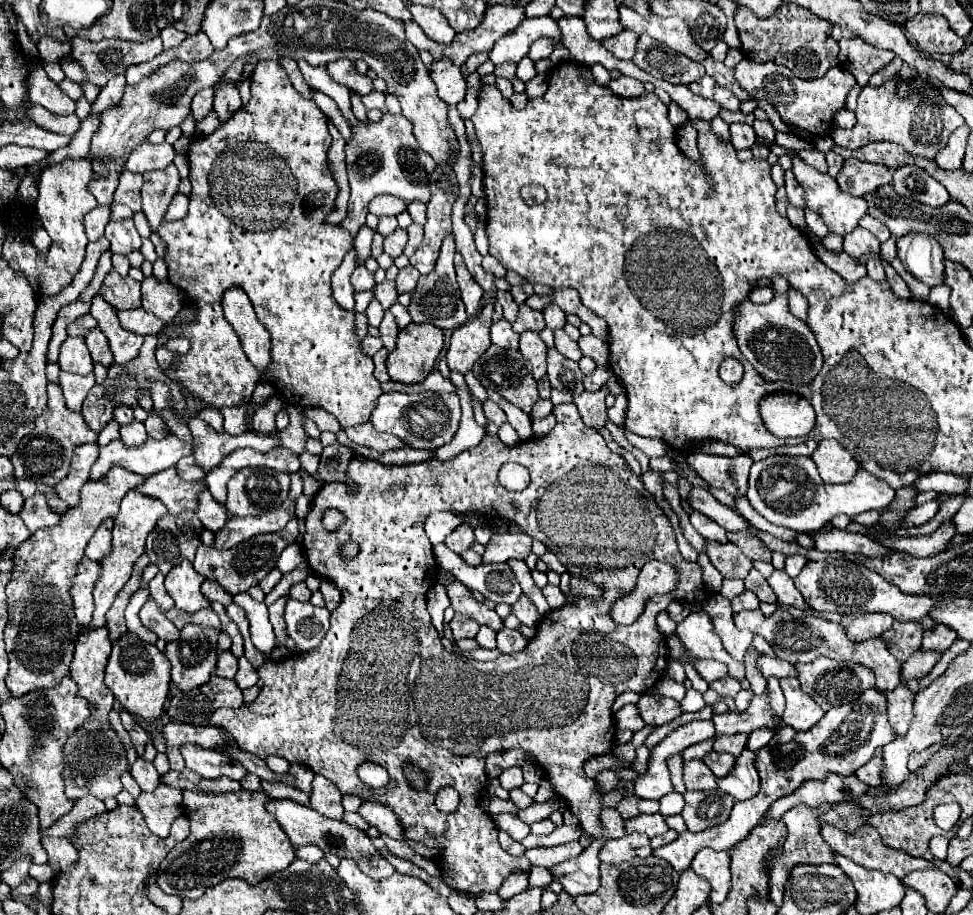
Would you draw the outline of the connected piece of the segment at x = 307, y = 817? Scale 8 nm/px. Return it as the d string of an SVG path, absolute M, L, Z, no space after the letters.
M288 798L286 800L270 800L266 804L266 810L282 826L282 830L286 832L286 836L294 848L304 846L304 844L316 844L326 854L334 854L338 858L352 858L362 868L362 872L366 872L374 880L382 880L382 878L394 874L394 868L378 854L378 850L372 846L370 838L362 830L358 830L346 822L326 818L326 816L318 814L316 810L312 810L310 806L302 806Z

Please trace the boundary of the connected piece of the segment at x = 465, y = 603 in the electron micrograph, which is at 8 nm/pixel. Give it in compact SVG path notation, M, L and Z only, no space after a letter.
M454 582L450 586L446 586L452 608L456 614L464 614L472 620L476 620L480 626L490 626L492 630L502 630L502 622L494 622L494 610L490 610L488 606L480 604L472 592L462 586L462 582Z

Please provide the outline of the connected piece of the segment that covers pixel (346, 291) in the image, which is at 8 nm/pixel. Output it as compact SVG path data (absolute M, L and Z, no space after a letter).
M354 248L344 256L344 262L340 264L340 268L332 274L332 290L334 290L334 298L336 302L344 308L344 310L354 310L354 288L350 282L352 272L356 268L356 260L354 260Z

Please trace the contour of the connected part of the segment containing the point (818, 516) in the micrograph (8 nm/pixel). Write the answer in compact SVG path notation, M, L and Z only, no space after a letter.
M776 454L752 464L746 496L752 508L768 522L796 532L814 532L826 526L836 514L856 516L866 510L886 508L894 498L894 490L884 480L868 474L862 468L846 484L826 484L820 478L812 458Z

